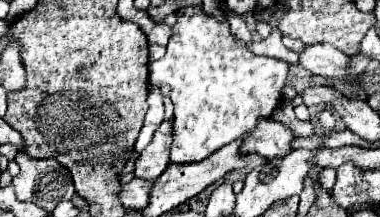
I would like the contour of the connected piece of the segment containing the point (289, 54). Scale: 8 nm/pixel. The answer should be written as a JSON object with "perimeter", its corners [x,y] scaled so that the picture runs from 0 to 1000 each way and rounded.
{"perimeter":[[[711,101],[711,120],[721,129],[716,157],[711,157],[700,184],[684,184],[684,194],[668,194],[668,203],[653,203],[658,230],[668,230],[674,249],[742,267],[742,276],[753,276],[753,286],[763,286],[763,295],[784,295],[784,286],[789,286],[789,258],[742,203],[742,157],[726,138],[726,101]]]}

